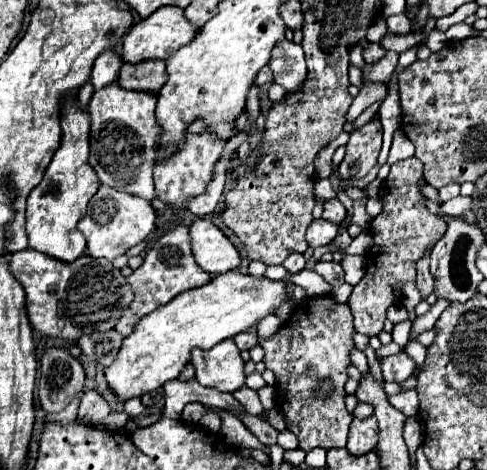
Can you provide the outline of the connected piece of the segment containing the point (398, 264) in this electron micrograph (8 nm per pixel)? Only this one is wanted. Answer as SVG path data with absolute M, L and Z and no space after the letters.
M415 157L391 165L391 173L387 177L387 193L383 195L385 209L371 221L369 227L375 245L367 249L365 255L367 273L349 297L355 329L367 337L381 333L387 307L401 301L401 289L405 283L415 281L415 263L423 257L427 247L439 241L447 231L447 223L425 207L425 197L421 195L423 183L423 165Z

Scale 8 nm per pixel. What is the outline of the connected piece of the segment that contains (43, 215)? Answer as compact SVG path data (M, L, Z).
M67 95L61 101L61 145L49 163L43 181L27 199L27 235L29 247L63 263L73 263L87 253L87 239L77 229L77 223L87 213L87 203L99 189L99 179L89 165L89 129L91 117L81 109L77 97Z

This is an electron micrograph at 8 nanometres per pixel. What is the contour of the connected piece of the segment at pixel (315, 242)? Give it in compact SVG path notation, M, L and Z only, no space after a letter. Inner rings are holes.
M315 219L307 229L307 243L311 249L329 245L337 237L337 229L333 223L327 223L325 219Z

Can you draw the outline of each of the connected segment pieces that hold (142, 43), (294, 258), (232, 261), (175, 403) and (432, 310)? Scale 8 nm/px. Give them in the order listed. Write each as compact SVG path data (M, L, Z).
M163 7L129 29L129 33L123 39L123 61L125 63L143 63L149 59L167 61L179 47L191 43L195 33L197 33L195 27L191 27L191 23L187 23L183 15L183 9Z
M289 255L289 259L283 263L283 267L289 275L295 275L305 269L305 257L303 255Z
M195 219L189 225L191 249L197 265L209 275L239 267L239 253L211 219Z
M195 377L191 381L171 379L171 381L167 381L163 385L163 391L165 391L163 417L179 419L183 407L187 403L195 403L195 401L197 403L203 403L203 405L225 409L229 413L241 411L241 405L237 403L237 399L231 393L221 393L221 391L211 389L211 387L203 387L203 385L197 383Z
M437 299L437 303L435 303L433 307L429 307L429 311L427 313L417 316L412 323L408 341L412 340L421 333L432 329L439 317L441 317L441 313L443 313L449 305L451 305L451 303L449 303L449 301L445 301L445 299Z

